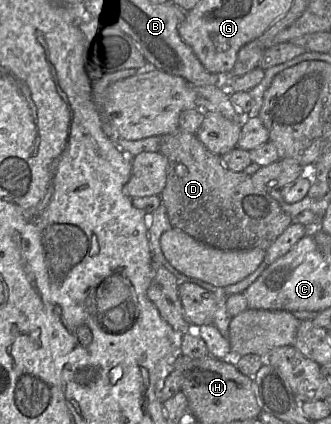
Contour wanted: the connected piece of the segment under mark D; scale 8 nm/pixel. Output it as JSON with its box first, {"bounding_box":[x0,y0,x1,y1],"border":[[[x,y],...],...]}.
{"bounding_box":[157,129,292,250],"border":[[[177,129],[175,132],[157,137],[159,150],[167,159],[167,178],[161,193],[172,228],[179,229],[195,240],[220,250],[266,250],[274,240],[292,223],[292,218],[265,191],[257,189],[251,177],[243,172],[229,170],[221,156],[210,152],[196,134]]]}

